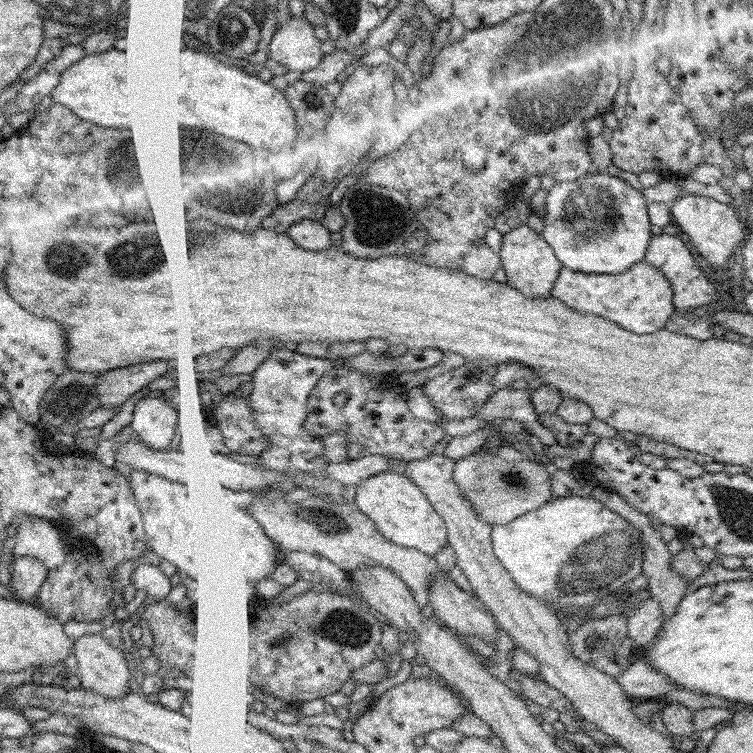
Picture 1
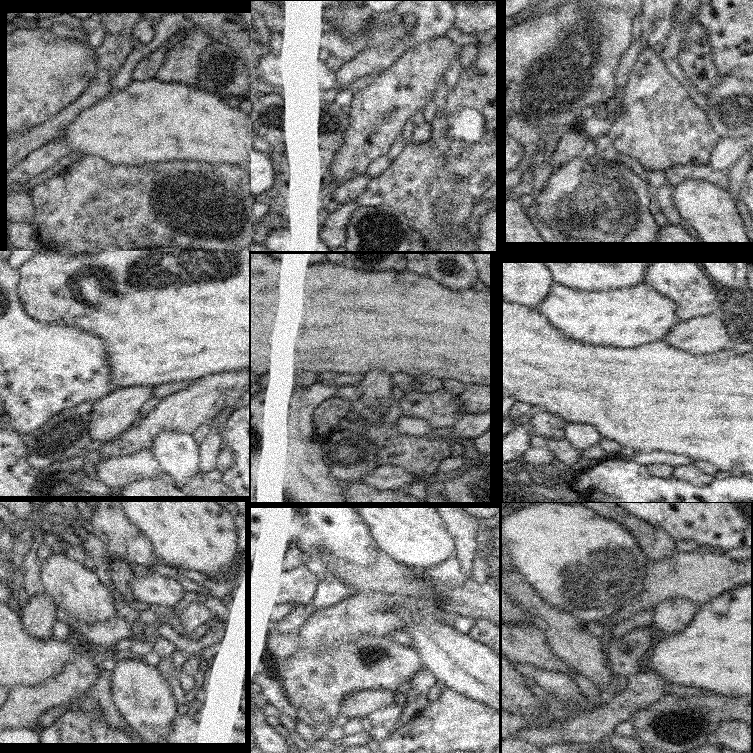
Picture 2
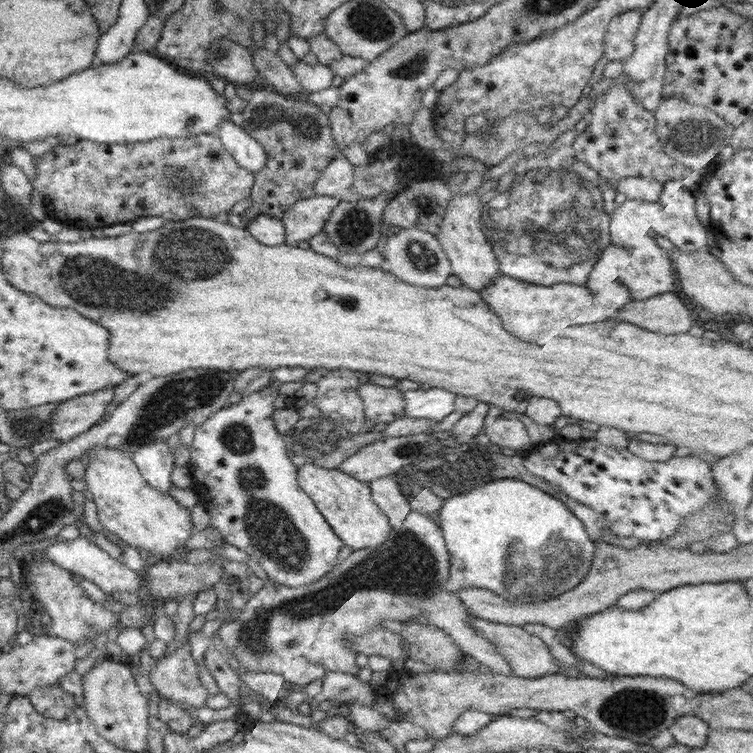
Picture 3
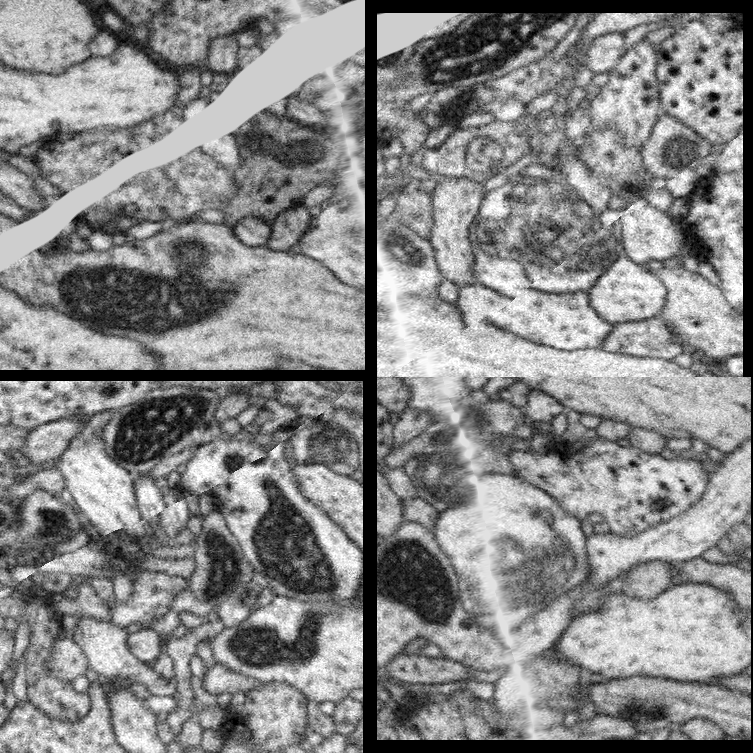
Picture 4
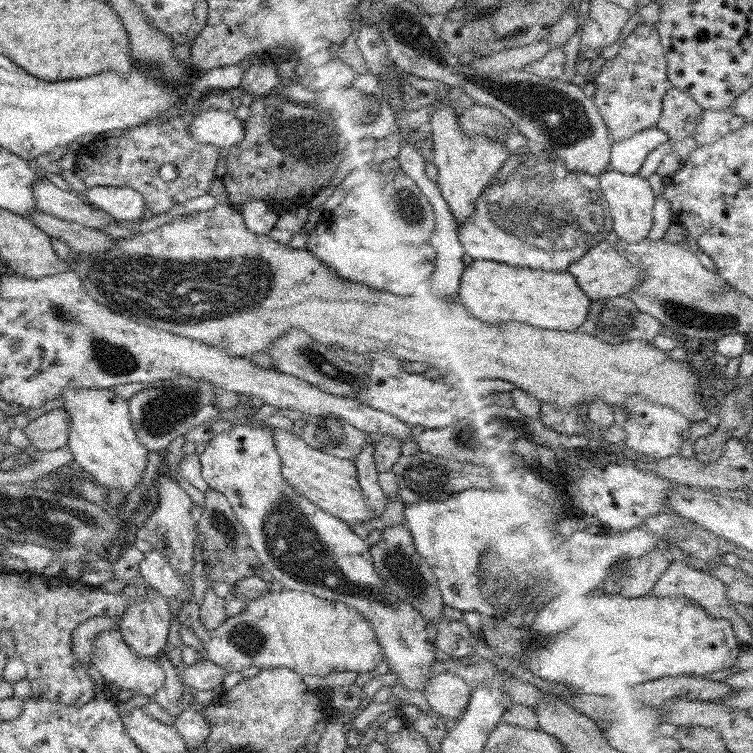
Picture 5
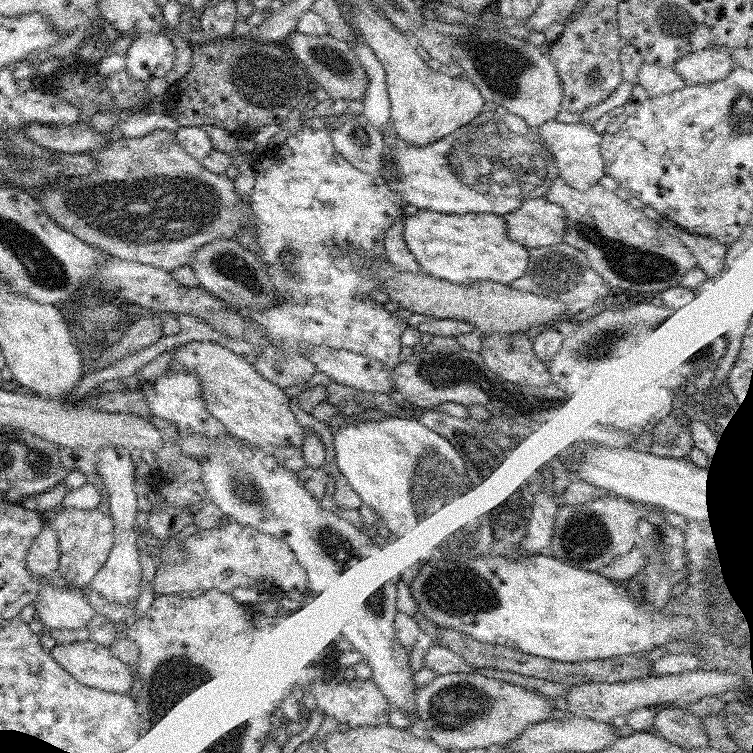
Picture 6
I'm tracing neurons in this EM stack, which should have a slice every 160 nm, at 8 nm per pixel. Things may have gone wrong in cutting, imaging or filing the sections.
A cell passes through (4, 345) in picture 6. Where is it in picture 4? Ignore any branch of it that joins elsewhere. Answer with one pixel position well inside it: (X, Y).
(104, 490)

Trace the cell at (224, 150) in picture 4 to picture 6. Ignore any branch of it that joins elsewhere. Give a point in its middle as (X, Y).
(152, 56)

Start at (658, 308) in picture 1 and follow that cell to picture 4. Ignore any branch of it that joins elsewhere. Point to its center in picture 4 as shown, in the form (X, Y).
(560, 321)

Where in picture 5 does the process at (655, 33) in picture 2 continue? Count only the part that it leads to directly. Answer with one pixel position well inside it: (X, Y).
(604, 26)

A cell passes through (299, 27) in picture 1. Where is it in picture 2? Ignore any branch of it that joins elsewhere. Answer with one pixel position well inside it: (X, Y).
(275, 68)

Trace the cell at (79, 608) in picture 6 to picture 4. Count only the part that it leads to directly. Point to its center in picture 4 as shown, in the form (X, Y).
(106, 643)

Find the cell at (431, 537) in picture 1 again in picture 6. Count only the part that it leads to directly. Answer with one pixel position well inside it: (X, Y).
(247, 406)

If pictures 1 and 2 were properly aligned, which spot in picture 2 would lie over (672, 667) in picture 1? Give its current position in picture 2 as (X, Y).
(706, 667)

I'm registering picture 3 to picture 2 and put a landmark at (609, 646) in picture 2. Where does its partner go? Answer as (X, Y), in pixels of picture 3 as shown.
(563, 632)

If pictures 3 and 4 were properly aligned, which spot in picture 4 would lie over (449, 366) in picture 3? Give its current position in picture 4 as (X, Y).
(458, 365)

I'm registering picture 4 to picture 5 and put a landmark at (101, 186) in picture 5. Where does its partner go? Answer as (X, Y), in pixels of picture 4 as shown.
(76, 180)

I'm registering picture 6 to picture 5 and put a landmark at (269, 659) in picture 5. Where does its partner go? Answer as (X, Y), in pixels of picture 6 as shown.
(203, 586)

